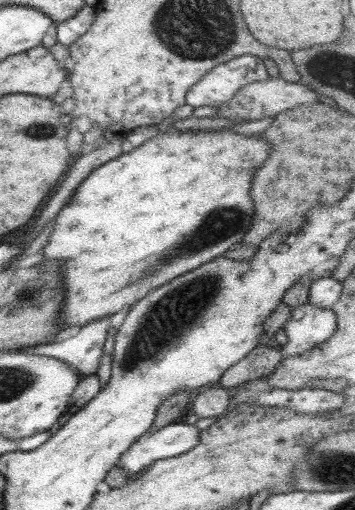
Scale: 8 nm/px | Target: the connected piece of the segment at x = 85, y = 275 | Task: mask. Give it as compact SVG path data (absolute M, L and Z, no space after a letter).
M232 129L218 130L186 130L183 132L168 131L158 133L151 139L146 140L139 147L132 147L124 151L119 157L104 163L95 169L79 184L78 188L72 192L66 207L58 211L54 217L52 233L48 235L46 244L42 247L43 255L34 258L34 261L46 261L46 259L60 261L59 281L62 283L64 298L60 306L60 323L62 327L82 327L94 319L108 317L122 309L129 309L142 296L146 296L155 288L168 283L173 278L179 277L186 271L192 271L195 267L200 267L202 263L208 263L210 259L223 254L236 246L242 236L250 229L253 219L253 205L250 203L248 191L250 191L250 177L260 168L262 161L267 159L271 152L271 146L264 142L260 134L243 135L234 133Z

